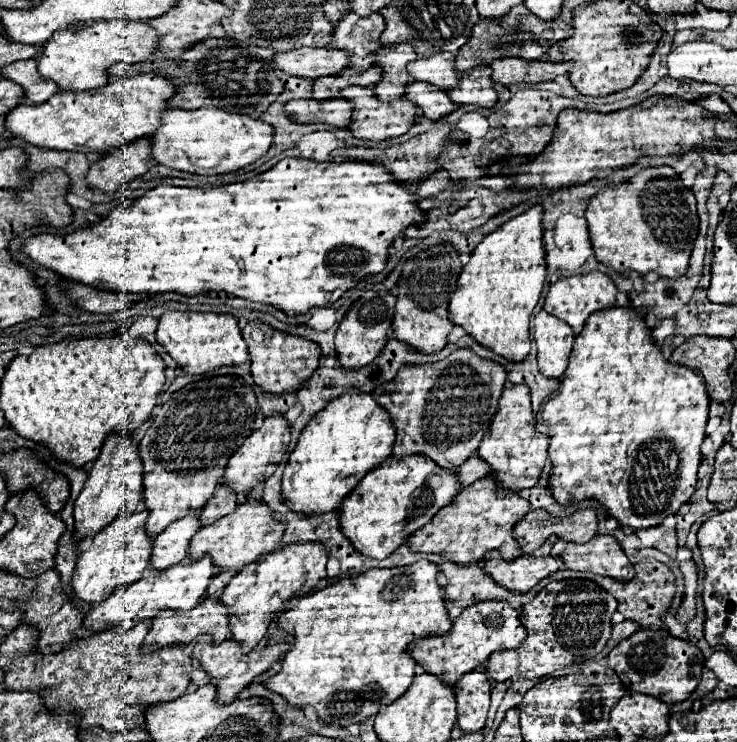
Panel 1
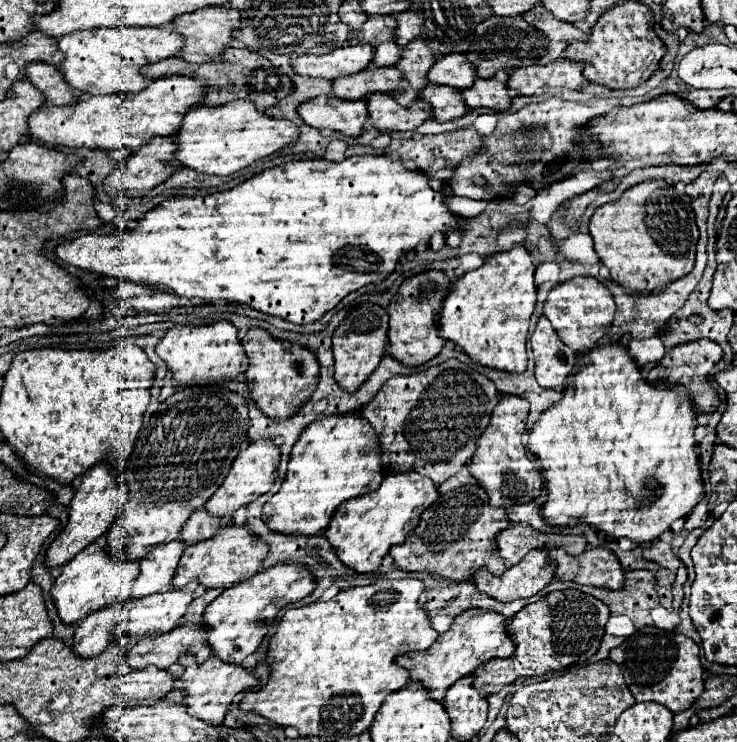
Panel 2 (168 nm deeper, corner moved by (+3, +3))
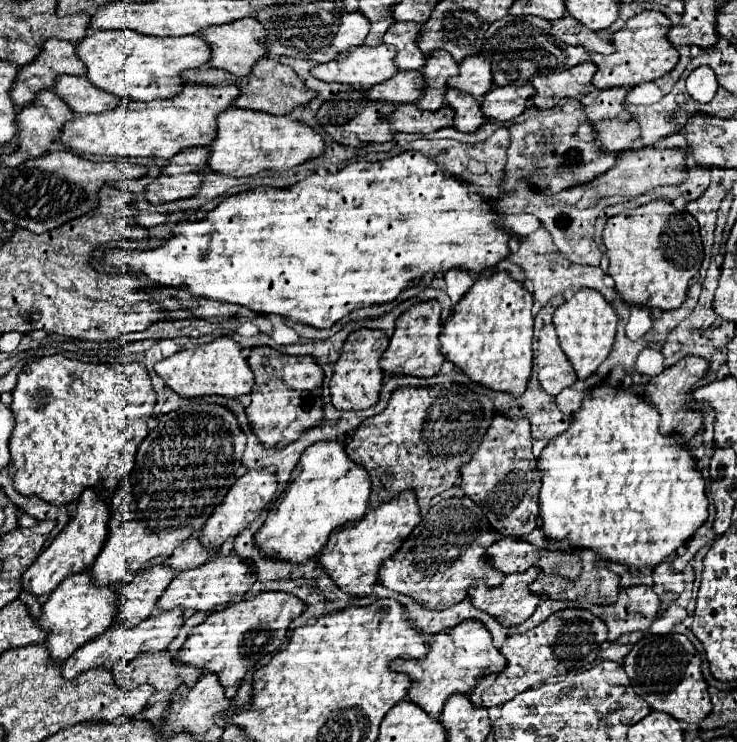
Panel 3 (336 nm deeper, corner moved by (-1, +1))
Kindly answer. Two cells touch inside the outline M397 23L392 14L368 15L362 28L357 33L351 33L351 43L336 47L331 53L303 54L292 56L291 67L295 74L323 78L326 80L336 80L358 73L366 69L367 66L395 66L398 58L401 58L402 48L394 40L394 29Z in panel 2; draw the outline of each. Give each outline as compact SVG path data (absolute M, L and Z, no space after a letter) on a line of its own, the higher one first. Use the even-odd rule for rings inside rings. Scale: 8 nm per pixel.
M392 14L368 15L362 28L357 33L351 33L351 43L373 46L374 55L370 64L395 66L402 54L402 48L394 40L396 25Z
M348 43L336 47L331 53L303 54L292 56L291 67L295 74L336 80L358 73L370 66L374 49L368 44Z

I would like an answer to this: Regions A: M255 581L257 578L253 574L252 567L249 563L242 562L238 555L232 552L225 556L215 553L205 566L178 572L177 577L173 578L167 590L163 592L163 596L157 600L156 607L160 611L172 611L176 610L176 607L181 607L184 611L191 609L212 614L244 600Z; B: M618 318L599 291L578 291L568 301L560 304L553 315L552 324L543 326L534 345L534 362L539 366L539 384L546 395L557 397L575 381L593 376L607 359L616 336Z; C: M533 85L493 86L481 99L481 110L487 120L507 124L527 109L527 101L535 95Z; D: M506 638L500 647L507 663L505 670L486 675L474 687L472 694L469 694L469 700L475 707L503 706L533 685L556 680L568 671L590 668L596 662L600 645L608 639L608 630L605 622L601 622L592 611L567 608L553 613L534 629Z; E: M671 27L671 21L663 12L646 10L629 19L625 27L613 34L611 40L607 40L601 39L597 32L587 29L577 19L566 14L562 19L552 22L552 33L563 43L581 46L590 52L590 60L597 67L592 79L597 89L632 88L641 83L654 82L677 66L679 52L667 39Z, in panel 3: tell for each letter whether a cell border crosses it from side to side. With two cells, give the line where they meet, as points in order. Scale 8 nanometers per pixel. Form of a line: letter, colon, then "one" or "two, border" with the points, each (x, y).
A: one
B: two, border (553, 323), (559, 346), (572, 367), (577, 380)
C: one
D: one
E: two, border (611, 39), (614, 47), (611, 53), (590, 52)

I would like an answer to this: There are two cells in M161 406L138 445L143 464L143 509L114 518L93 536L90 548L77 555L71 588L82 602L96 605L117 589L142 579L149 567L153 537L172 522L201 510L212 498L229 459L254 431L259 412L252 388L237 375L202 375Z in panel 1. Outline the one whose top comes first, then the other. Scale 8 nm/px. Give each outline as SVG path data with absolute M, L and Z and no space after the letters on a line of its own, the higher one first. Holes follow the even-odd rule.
M202 375L200 380L174 392L161 406L151 417L152 423L138 445L143 464L142 508L148 512L145 530L150 537L164 532L172 522L185 518L195 510L201 510L212 498L215 488L221 484L229 459L254 431L254 420L259 412L252 388L237 375Z
M144 509L117 516L106 528L93 536L94 540L88 550L77 555L71 588L78 600L96 605L117 589L142 579L143 573L149 567L153 549L153 537L148 536L145 530L146 517L148 512Z

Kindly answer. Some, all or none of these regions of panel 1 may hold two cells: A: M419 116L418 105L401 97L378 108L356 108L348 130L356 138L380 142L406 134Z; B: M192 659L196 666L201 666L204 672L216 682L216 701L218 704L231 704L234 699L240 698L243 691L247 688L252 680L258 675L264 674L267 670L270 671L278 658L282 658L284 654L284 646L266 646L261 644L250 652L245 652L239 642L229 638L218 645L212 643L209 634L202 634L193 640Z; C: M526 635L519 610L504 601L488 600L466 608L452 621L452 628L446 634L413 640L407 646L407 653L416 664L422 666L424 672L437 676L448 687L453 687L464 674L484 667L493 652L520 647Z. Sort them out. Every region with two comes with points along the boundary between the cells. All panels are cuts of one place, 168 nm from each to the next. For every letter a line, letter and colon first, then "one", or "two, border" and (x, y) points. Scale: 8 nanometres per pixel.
A: one
B: one
C: one

